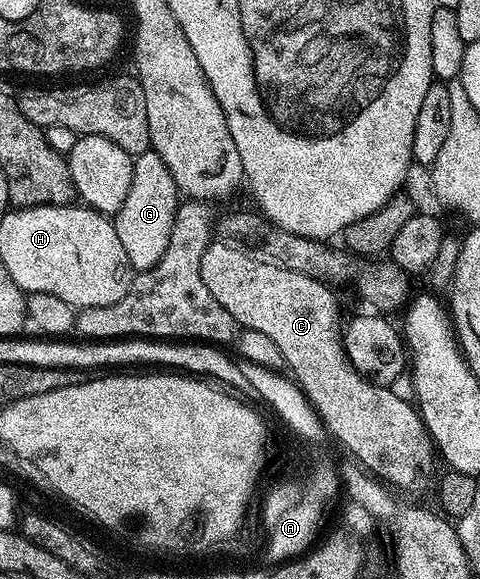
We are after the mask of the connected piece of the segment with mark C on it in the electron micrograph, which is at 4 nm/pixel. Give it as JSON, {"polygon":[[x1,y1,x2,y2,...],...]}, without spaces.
{"polygon":[[213,241,208,244,206,253,202,253,202,282,206,284,206,289,210,289,210,293,214,296,214,301,218,301,218,305,222,305,222,309,226,309,226,313,230,313,230,317,234,317,234,321,241,328,263,333,265,337,270,337,270,341,274,341,274,345,278,345,278,349,282,352,282,357,286,357,288,362,287,370,294,376,294,382,300,390,303,391,308,402,311,403,313,409,320,416,324,423,327,434,331,436,337,443,340,442,346,450,349,451,351,458,355,460,359,466,367,469,377,479,385,484,391,485,393,488,401,487,404,491,412,491,415,487,420,487,428,479,428,474,432,471,432,455,434,459,434,444,432,436,429,435,424,419,421,417,419,410,411,402,408,403,400,395,395,395,392,387,378,387,368,379,363,379,361,375,354,369,352,362,348,360,348,355,344,351,344,340,342,338,342,319,340,323,340,307,336,304,336,295,331,290,329,284,324,283,320,279,314,277,306,277,302,273,294,273,290,269,281,267,275,261,269,261,267,258,259,257,255,259,252,255,247,255,245,248,240,245,229,245,227,242,219,243]]}

